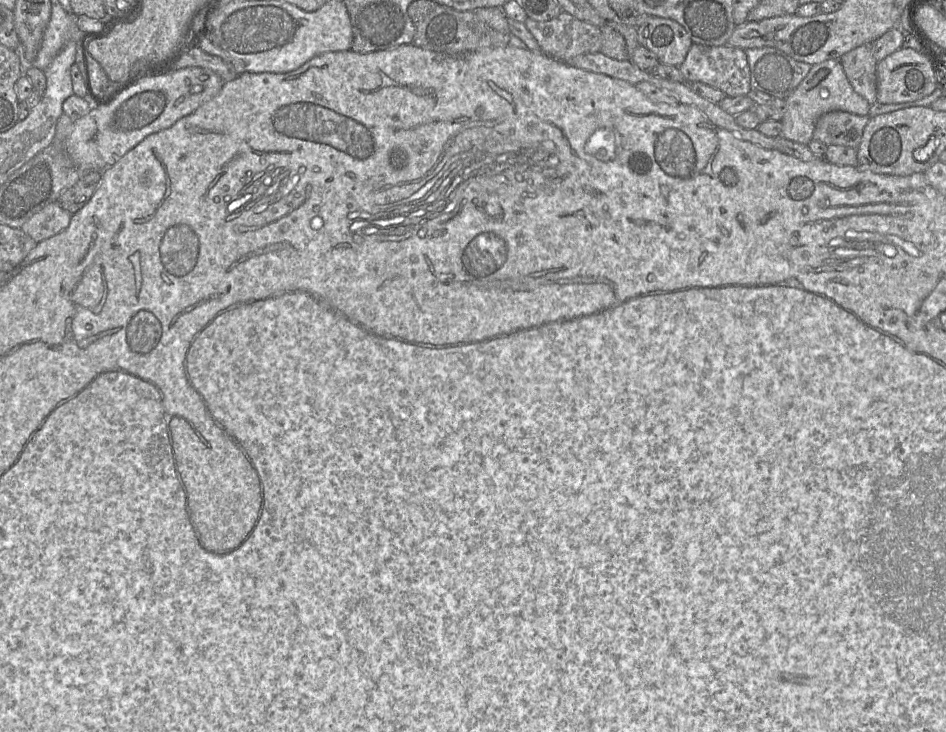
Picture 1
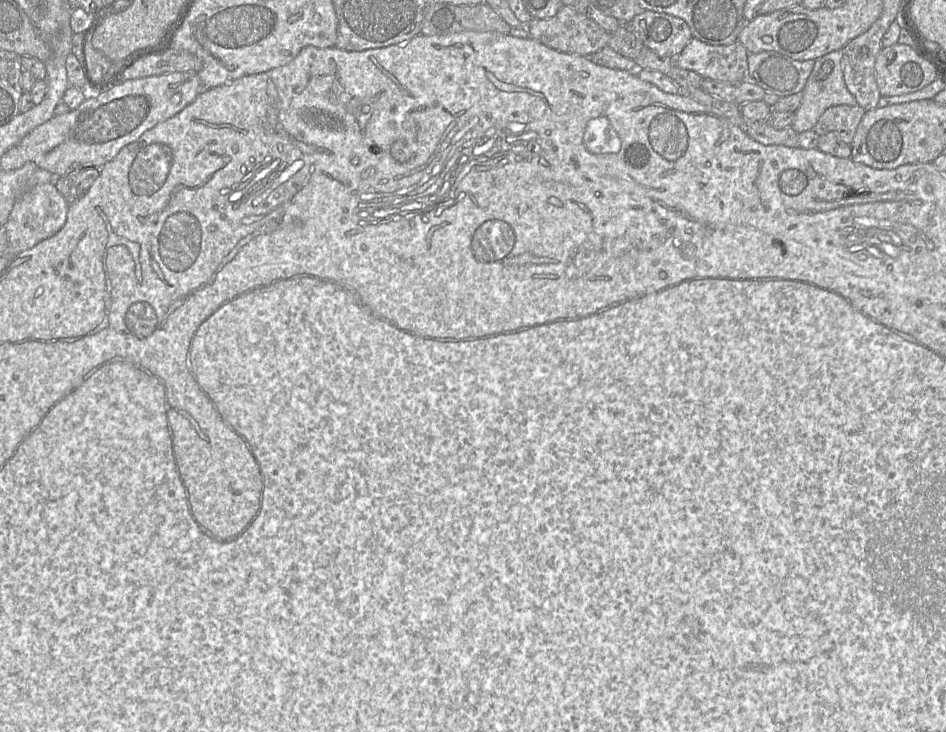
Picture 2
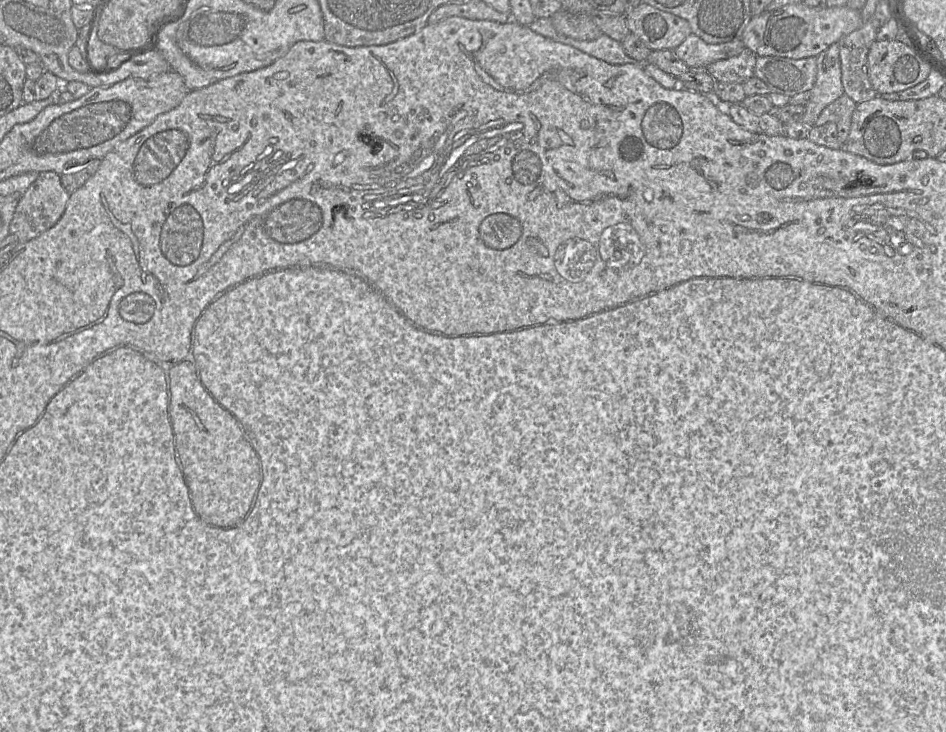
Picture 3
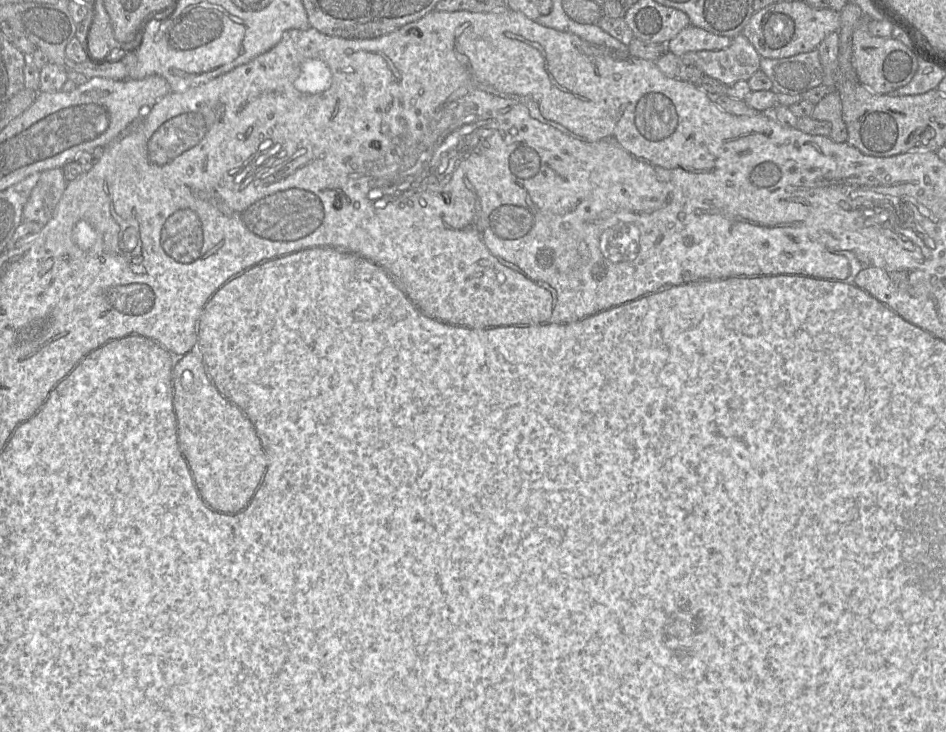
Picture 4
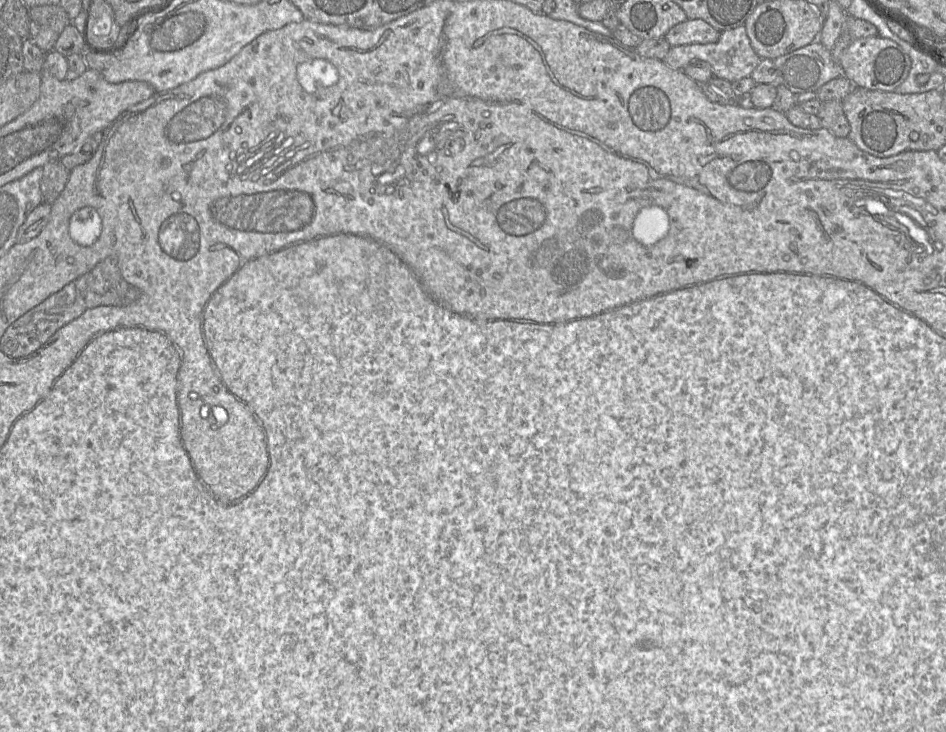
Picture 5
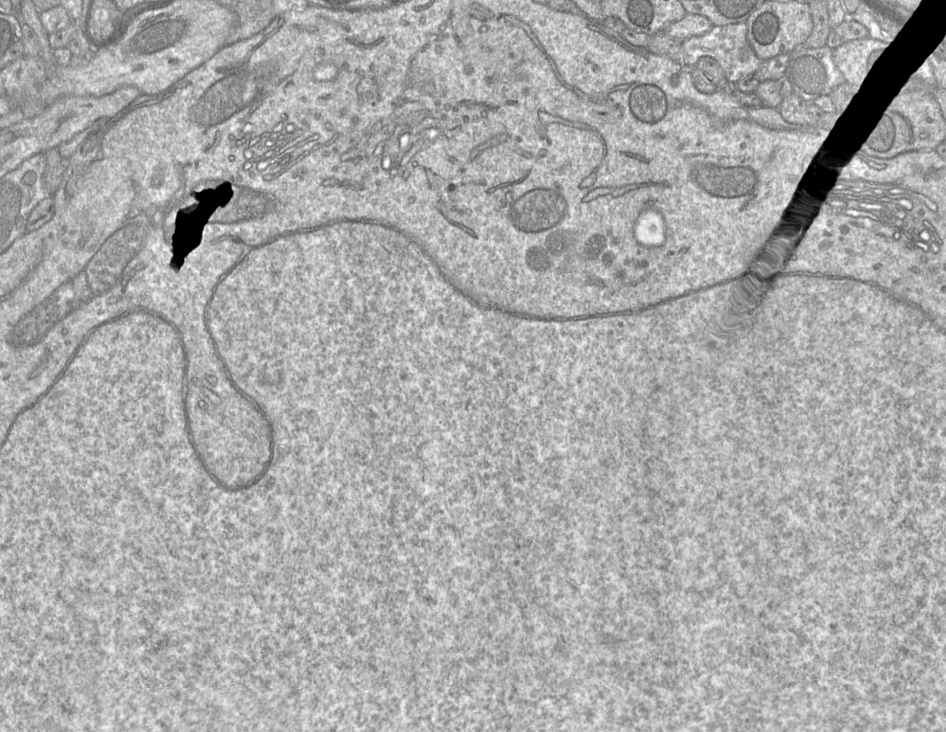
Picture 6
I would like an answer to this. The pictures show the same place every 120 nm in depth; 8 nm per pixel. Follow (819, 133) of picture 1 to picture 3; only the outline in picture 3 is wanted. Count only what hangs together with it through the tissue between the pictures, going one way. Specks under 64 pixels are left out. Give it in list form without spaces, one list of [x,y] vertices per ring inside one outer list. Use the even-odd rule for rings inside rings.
[[[844,93],[821,112],[815,122],[815,126],[835,123],[837,126],[838,140],[842,144],[845,144],[850,133],[851,119],[856,105],[857,104]]]

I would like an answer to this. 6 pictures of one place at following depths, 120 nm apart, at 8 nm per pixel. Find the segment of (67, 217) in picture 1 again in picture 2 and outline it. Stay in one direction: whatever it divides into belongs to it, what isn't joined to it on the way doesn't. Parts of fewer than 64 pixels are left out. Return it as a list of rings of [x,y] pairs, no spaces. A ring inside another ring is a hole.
[[[54,182],[36,185],[14,204],[5,223],[10,254],[30,249],[37,243],[56,234],[65,224],[69,203],[59,193]]]

